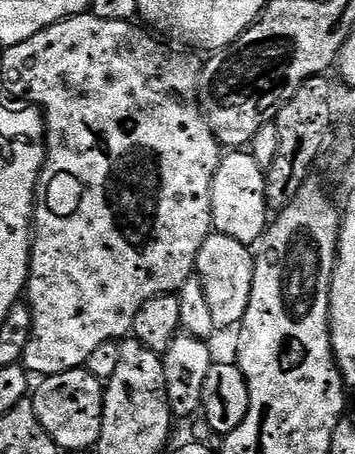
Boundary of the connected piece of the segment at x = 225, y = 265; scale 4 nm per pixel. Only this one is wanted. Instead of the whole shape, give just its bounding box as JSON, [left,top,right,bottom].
[194,232,254,330]

